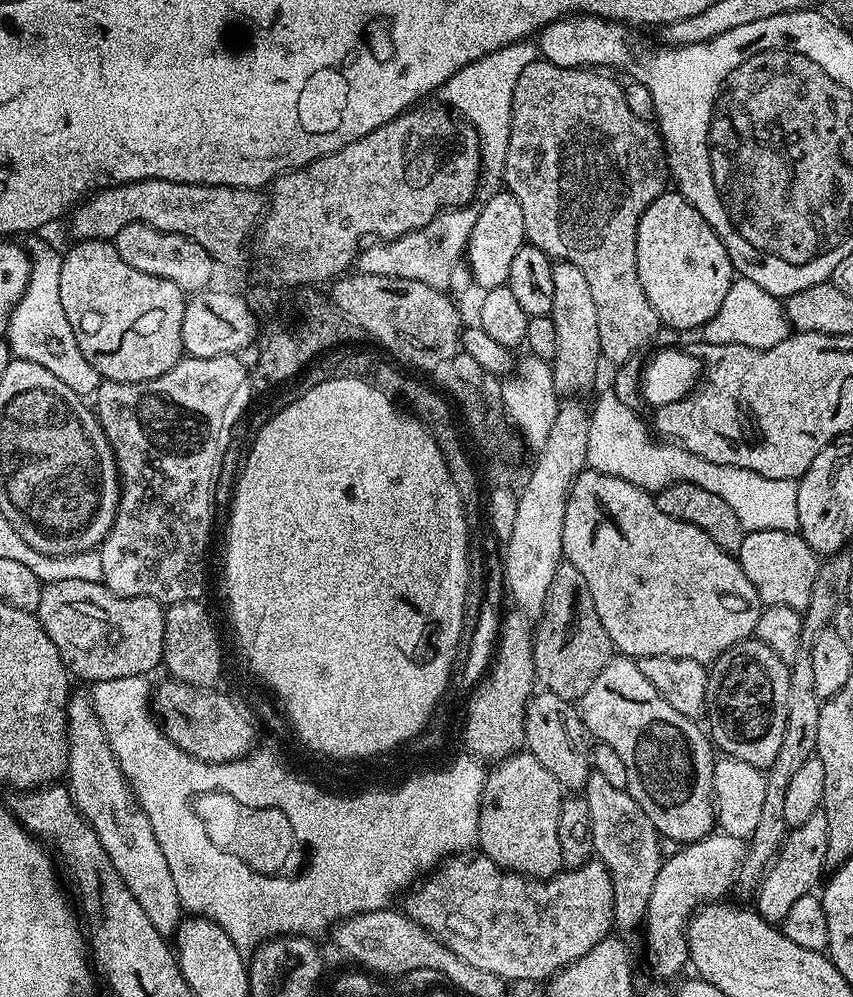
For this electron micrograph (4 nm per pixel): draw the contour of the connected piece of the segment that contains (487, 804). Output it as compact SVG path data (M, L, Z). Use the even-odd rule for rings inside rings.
M514 752L484 777L478 814L478 848L498 867L549 880L564 868L558 847L558 810L562 799L560 783L531 752Z

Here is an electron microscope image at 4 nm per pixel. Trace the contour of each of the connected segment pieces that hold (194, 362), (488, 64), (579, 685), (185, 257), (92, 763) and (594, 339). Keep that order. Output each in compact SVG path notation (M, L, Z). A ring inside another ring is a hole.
M239 355L215 356L214 358L182 358L166 374L146 382L114 382L104 380L94 393L94 411L102 430L116 455L116 467L120 469L120 501L114 518L114 526L100 543L99 553L102 558L102 583L114 594L119 596L141 596L154 598L165 606L186 602L187 600L200 600L204 592L204 555L208 552L208 539L212 536L212 515L216 512L216 492L220 482L220 471L224 461L225 449L223 444L229 441L230 435L224 430L223 419L224 404L232 400L232 392L240 388L240 368L245 364Z
M517 42L470 62L465 68L458 70L458 74L450 77L442 89L445 100L443 103L459 113L480 135L482 184L483 187L488 187L488 190L499 189L504 178L506 150L510 150L514 86L518 83L522 70L526 70L526 66L530 66L530 62L537 59L538 48L535 43Z
M561 562L554 582L550 582L544 610L534 624L532 653L537 681L547 691L558 694L558 698L573 702L584 697L586 690L594 686L594 678L613 659L614 649L602 618L598 618L594 598L590 598L590 586L572 564Z
M131 224L122 226L122 230L118 230L114 243L126 266L134 266L134 270L142 270L142 274L154 274L158 278L166 278L186 294L199 294L211 285L208 283L212 280L214 262L210 254L206 254L206 250L190 238L160 232L148 224Z
M73 691L68 697L68 771L66 784L72 800L81 816L98 834L102 850L114 862L114 870L122 874L122 882L134 894L138 906L146 910L154 930L168 938L175 933L182 919L182 909L178 898L178 886L170 874L170 865L150 830L150 818L140 809L140 803L122 774L114 750L108 741L106 730L94 710L94 702L87 691Z
M565 260L553 263L554 307L551 318L557 334L556 356L550 361L557 393L572 398L575 392L584 392L596 380L596 360L601 359L598 342L598 309L590 294L590 286L578 266Z

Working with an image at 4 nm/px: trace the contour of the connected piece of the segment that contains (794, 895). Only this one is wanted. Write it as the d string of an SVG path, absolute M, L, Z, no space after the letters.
M824 811L810 814L802 826L791 829L784 845L776 854L770 867L759 877L760 889L756 892L755 911L759 912L769 922L782 922L786 914L798 902L798 898L809 895L816 883L819 885L820 872L825 871L824 859L826 858L826 846L828 845L828 827L826 826L826 814Z

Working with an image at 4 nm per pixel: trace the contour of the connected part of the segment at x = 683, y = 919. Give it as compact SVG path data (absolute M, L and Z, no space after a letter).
M717 831L703 840L694 840L679 847L675 854L661 863L660 873L654 882L654 894L650 894L650 906L646 917L648 948L652 953L648 960L660 976L672 976L689 963L686 929L693 912L705 902L716 902L728 892L741 871L746 844L733 836Z

